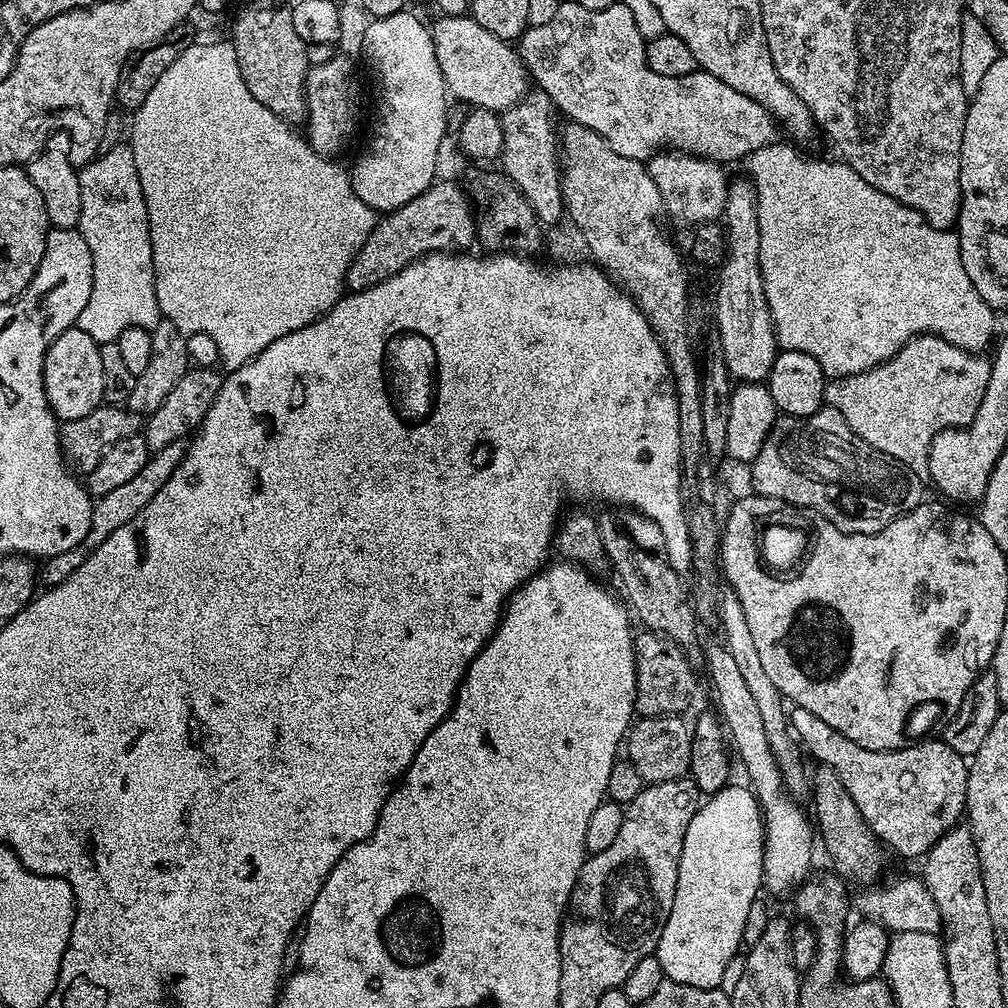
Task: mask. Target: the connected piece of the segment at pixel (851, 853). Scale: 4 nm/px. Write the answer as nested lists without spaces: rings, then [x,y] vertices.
[[[820,770],[816,776],[816,793],[812,796],[812,808],[816,811],[815,827],[818,836],[824,839],[824,848],[832,859],[837,873],[845,881],[864,880],[867,876],[876,876],[880,872],[881,845],[878,838],[870,838],[870,831],[866,821],[860,818],[860,811],[856,803],[850,798],[845,788],[838,787],[835,772]]]

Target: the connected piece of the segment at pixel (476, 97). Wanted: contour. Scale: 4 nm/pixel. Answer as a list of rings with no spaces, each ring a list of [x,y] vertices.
[[[471,16],[439,17],[437,21],[438,26],[431,27],[435,54],[447,91],[453,97],[495,112],[512,108],[525,99],[528,90],[525,61],[507,41],[490,34]]]

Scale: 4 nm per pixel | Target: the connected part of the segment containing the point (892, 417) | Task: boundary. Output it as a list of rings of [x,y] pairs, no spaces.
[[[921,334],[903,344],[884,363],[832,382],[836,384],[829,383],[824,390],[824,399],[838,410],[838,414],[842,414],[842,418],[846,418],[855,436],[862,437],[870,446],[882,450],[887,456],[893,456],[912,469],[915,475],[924,478],[928,476],[928,452],[933,438],[946,428],[968,425],[981,406],[992,368],[984,358],[983,355],[967,352],[946,342],[941,336]]]

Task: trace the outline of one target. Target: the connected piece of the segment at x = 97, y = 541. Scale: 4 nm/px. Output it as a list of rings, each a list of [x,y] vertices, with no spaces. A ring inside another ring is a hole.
[[[184,440],[170,442],[170,446],[162,446],[162,450],[149,455],[146,466],[142,466],[142,470],[138,470],[138,474],[134,474],[134,478],[130,478],[130,482],[116,487],[115,490],[110,490],[110,494],[95,497],[90,528],[85,531],[82,542],[78,542],[76,548],[66,550],[57,556],[47,557],[43,561],[44,566],[40,570],[43,587],[50,589],[66,582],[66,578],[70,578],[70,574],[74,574],[74,570],[78,570],[78,566],[82,566],[82,562],[86,562],[86,558],[90,558],[90,554],[94,554],[94,550],[98,550],[98,546],[102,546],[102,542],[106,542],[113,534],[119,533],[116,532],[119,528],[127,529],[131,525],[132,519],[154,498],[154,494],[158,494],[158,490],[162,490],[162,486],[170,478],[170,474],[174,474],[174,470],[180,465],[180,460],[184,456],[185,447]]]

